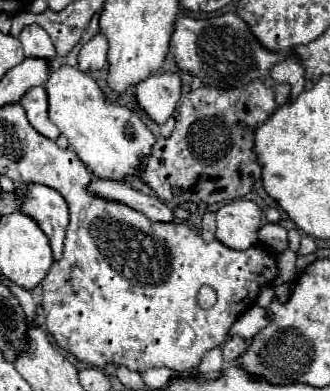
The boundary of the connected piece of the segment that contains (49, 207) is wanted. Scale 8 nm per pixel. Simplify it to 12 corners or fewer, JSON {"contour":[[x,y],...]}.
{"contour":[[33,184],[21,212],[41,226],[59,260],[69,224],[65,198]]}

